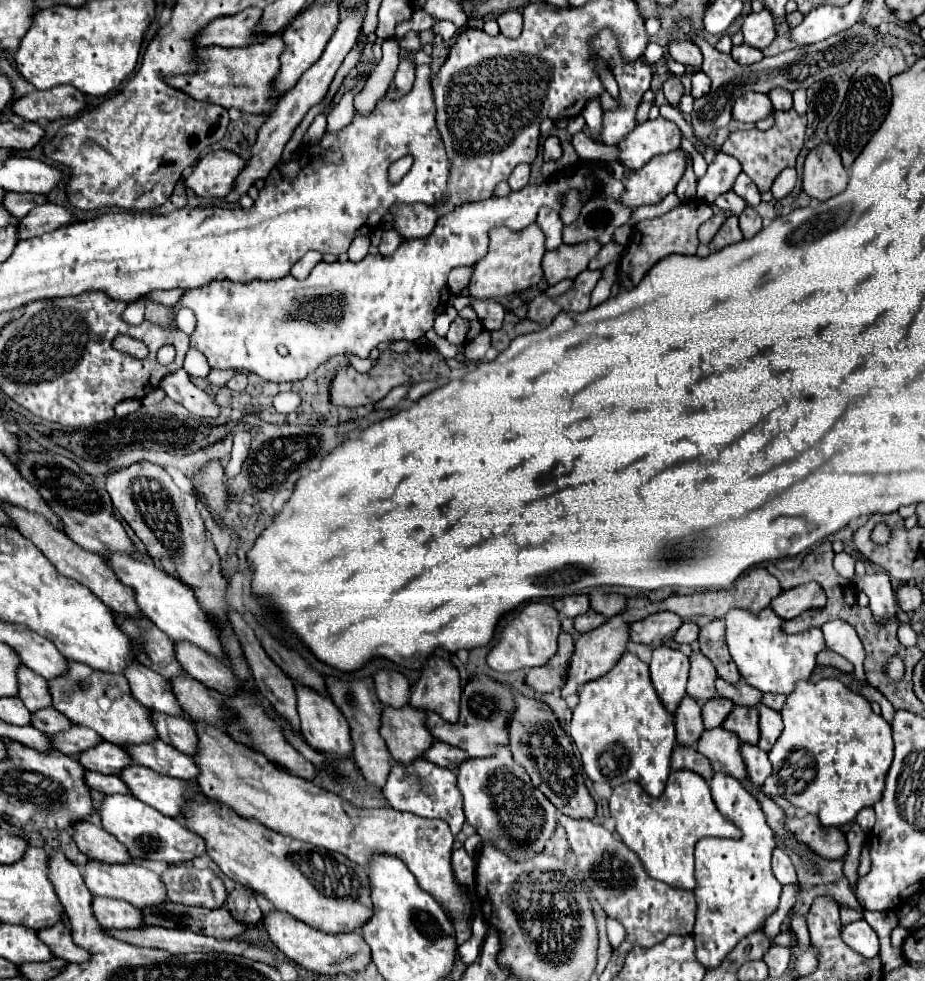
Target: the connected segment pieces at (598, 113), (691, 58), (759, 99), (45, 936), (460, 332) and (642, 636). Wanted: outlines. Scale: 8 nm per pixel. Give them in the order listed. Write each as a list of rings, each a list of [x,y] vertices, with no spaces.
[[[597,98],[591,100],[591,102],[585,106],[585,110],[581,112],[581,116],[585,118],[585,122],[587,122],[587,126],[589,126],[591,138],[597,140],[597,142],[601,142],[599,132],[601,132],[601,116],[603,116],[603,110],[601,110],[599,100],[597,100]]]
[[[673,38],[673,40],[669,42],[669,54],[671,54],[671,58],[675,58],[677,62],[681,62],[681,64],[691,64],[691,66],[695,66],[695,68],[699,68],[701,62],[703,62],[701,50],[699,50],[691,40]]]
[[[749,92],[749,94],[743,94],[741,98],[737,98],[731,114],[733,114],[733,120],[737,120],[737,122],[755,124],[755,122],[763,120],[771,110],[773,110],[773,106],[771,106],[771,100],[767,98],[767,94]]]
[[[57,922],[57,926],[49,926],[45,930],[37,932],[39,940],[45,942],[53,956],[65,960],[65,962],[85,962],[89,958],[89,952],[75,946],[71,940],[71,930],[63,922]]]
[[[455,318],[451,328],[449,328],[449,334],[447,334],[447,340],[455,346],[465,346],[469,342],[469,330],[471,330],[471,322],[469,320],[463,320],[463,318]]]
[[[659,612],[647,616],[643,622],[637,622],[631,626],[631,640],[639,644],[661,644],[665,638],[669,638],[683,620],[675,612]]]

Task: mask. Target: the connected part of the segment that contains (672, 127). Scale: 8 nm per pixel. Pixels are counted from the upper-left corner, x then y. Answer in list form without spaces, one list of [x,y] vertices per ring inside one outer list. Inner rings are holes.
[[[659,116],[655,120],[637,124],[637,128],[617,144],[617,160],[627,170],[637,170],[653,156],[677,150],[679,144],[681,130],[677,128],[677,124]]]

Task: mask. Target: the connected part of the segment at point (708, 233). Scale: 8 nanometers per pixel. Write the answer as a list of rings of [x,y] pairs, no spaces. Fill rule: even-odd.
[[[715,214],[713,218],[709,218],[709,222],[705,222],[699,228],[699,240],[701,240],[701,244],[709,244],[725,220],[727,220],[727,214]]]

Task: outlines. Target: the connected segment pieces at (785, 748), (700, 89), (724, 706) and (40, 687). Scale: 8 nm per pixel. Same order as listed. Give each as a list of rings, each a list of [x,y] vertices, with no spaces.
[[[825,678],[815,684],[799,682],[795,692],[787,698],[781,716],[785,728],[769,752],[769,760],[773,764],[773,778],[783,798],[787,798],[793,806],[803,808],[807,814],[815,814],[823,826],[849,824],[855,820],[859,810],[881,800],[885,776],[893,760],[893,738],[891,724],[871,710],[867,698],[855,694],[835,678]]]
[[[695,72],[693,74],[693,88],[691,88],[691,96],[693,98],[701,98],[701,96],[705,96],[705,92],[709,90],[709,86],[711,86],[711,82],[709,82],[709,78],[707,78],[707,74],[705,72]]]
[[[713,698],[703,706],[703,722],[705,728],[717,728],[723,724],[723,720],[729,716],[729,712],[733,710],[733,702],[725,700],[725,698]]]
[[[27,666],[17,668],[17,682],[19,682],[19,698],[27,706],[29,712],[37,712],[41,708],[51,706],[51,696],[47,688],[47,680],[39,674],[33,674]]]

